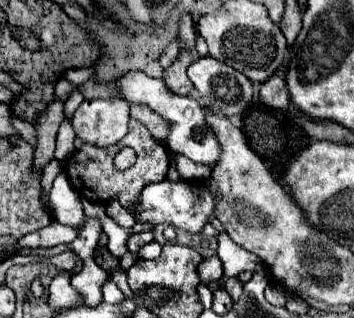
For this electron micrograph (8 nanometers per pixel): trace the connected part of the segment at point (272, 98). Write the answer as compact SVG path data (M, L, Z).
M275 74L261 86L261 102L273 110L287 110L289 108L289 92L285 80Z

